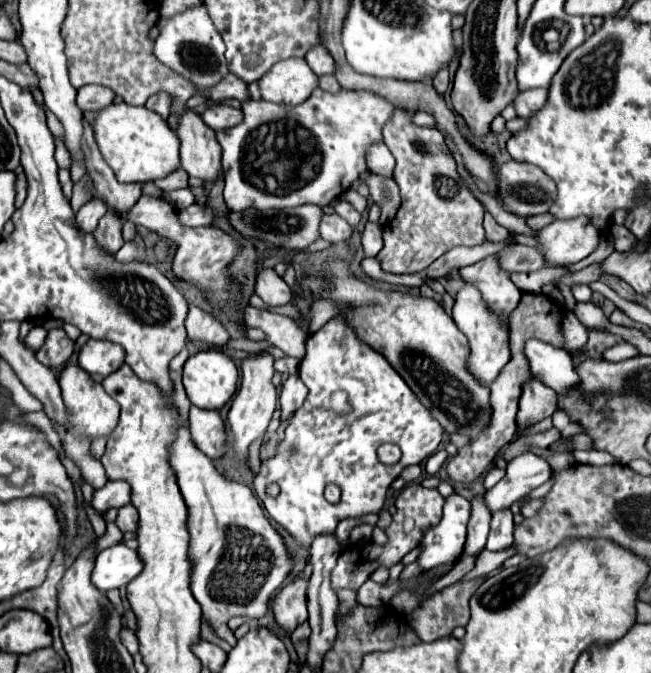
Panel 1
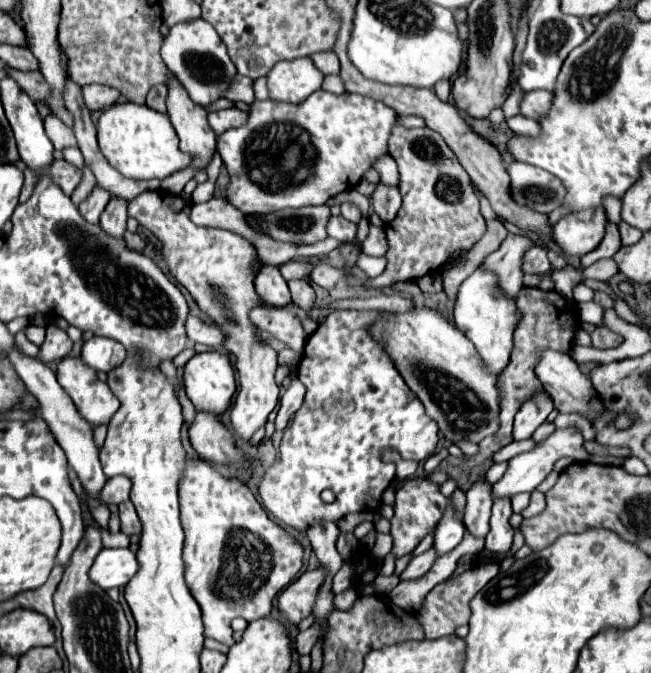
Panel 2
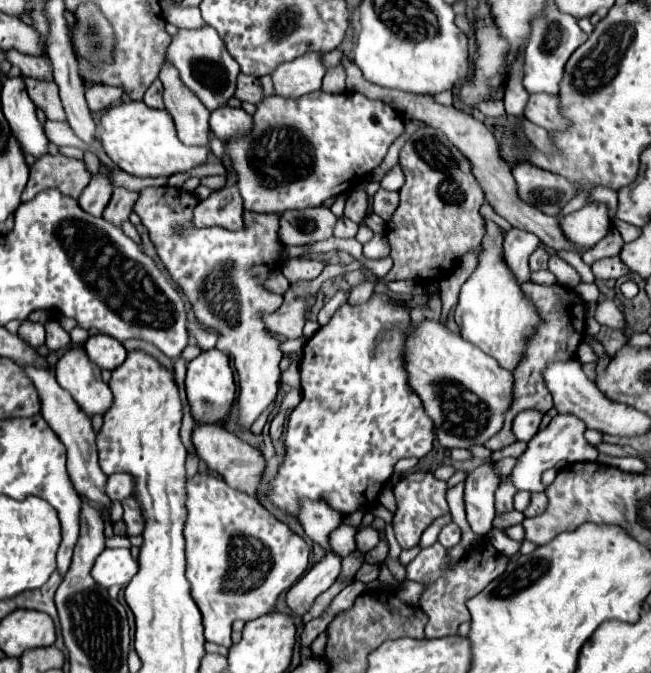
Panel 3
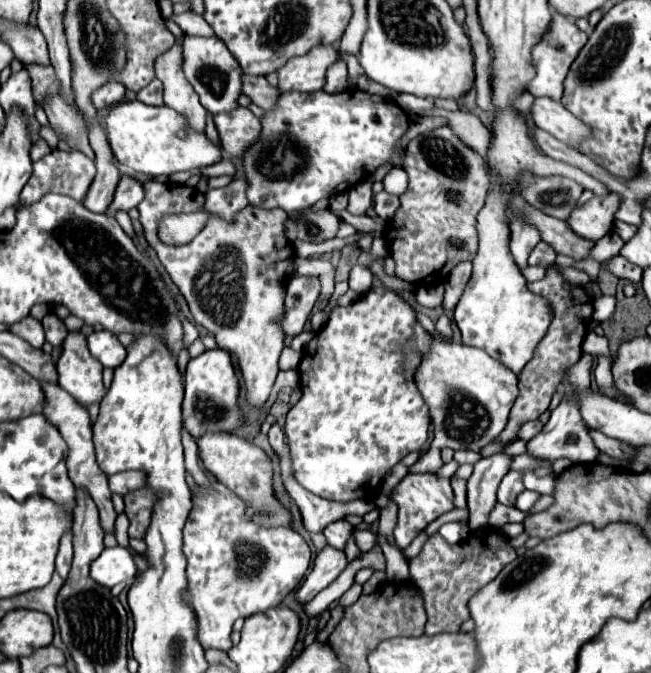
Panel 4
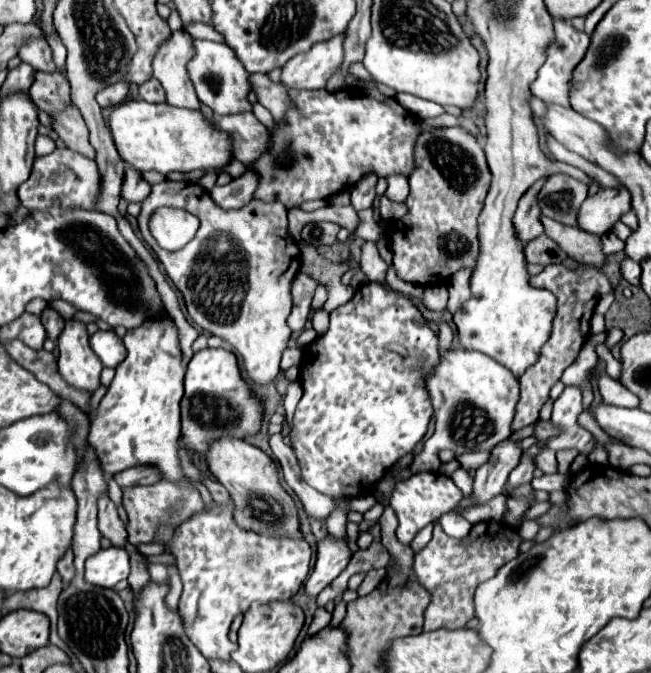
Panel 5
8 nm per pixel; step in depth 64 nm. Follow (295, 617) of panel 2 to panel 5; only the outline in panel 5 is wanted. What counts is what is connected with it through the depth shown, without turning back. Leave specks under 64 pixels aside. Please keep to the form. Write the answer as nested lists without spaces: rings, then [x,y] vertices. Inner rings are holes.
[[[326,534],[318,542],[318,558],[310,578],[306,580],[306,592],[310,596],[320,594],[334,578],[338,578],[338,574],[348,566],[350,558],[352,552],[348,548],[348,536],[338,540],[332,534]]]

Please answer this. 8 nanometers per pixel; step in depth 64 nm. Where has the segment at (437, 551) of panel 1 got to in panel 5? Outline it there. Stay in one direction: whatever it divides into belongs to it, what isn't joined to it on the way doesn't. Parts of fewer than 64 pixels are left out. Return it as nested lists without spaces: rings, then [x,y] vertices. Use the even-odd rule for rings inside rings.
[[[452,510],[452,512],[446,512],[444,516],[440,516],[440,524],[444,528],[444,532],[452,538],[464,538],[468,536],[472,524],[458,512],[458,510]]]

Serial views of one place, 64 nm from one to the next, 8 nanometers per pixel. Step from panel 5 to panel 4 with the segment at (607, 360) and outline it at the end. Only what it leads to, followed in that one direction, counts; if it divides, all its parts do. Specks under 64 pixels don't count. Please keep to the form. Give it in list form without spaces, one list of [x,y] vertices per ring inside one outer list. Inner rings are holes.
[[[594,332],[586,334],[584,352],[592,354],[592,356],[606,356],[606,358],[610,358],[610,364],[614,362],[614,358],[612,358],[612,354],[608,350],[608,340],[602,338],[602,336],[598,336],[598,334],[594,334]]]

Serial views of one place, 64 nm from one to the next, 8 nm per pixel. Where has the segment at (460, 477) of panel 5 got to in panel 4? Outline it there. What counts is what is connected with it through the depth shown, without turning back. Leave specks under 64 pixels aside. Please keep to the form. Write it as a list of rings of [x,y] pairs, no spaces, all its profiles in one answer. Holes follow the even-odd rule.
[[[453,476],[451,486],[456,494],[456,508],[466,508],[466,480]]]

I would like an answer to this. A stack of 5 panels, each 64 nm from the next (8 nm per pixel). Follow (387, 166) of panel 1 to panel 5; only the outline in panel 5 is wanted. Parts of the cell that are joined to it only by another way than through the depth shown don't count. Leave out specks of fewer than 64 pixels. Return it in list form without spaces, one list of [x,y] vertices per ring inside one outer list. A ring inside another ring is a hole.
[[[388,176],[388,190],[386,190],[386,196],[392,200],[392,202],[404,202],[408,198],[408,178],[406,176]]]

